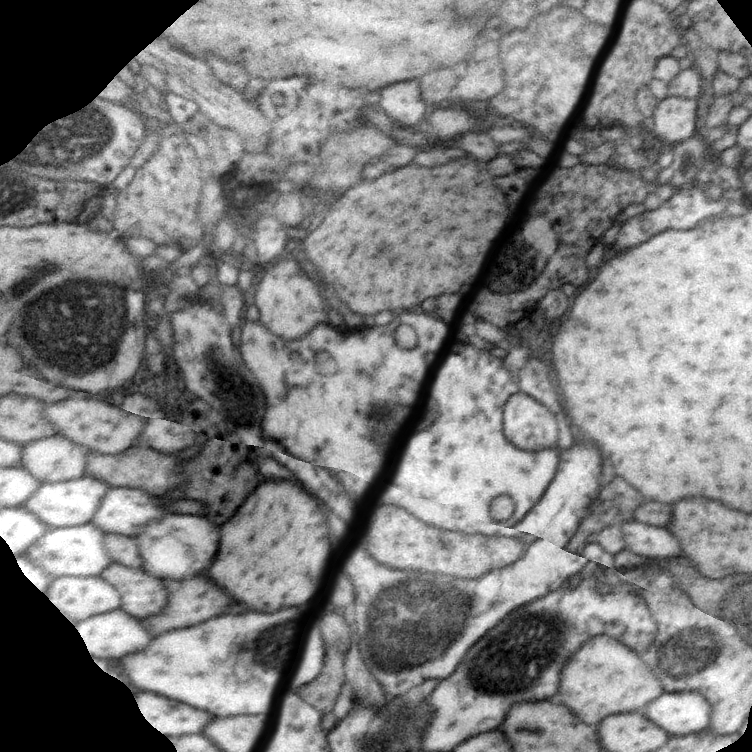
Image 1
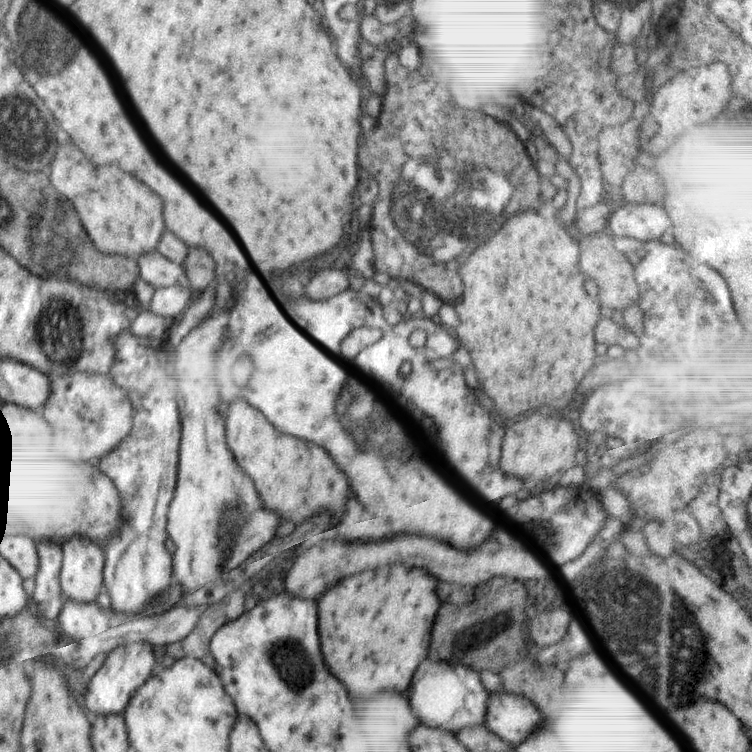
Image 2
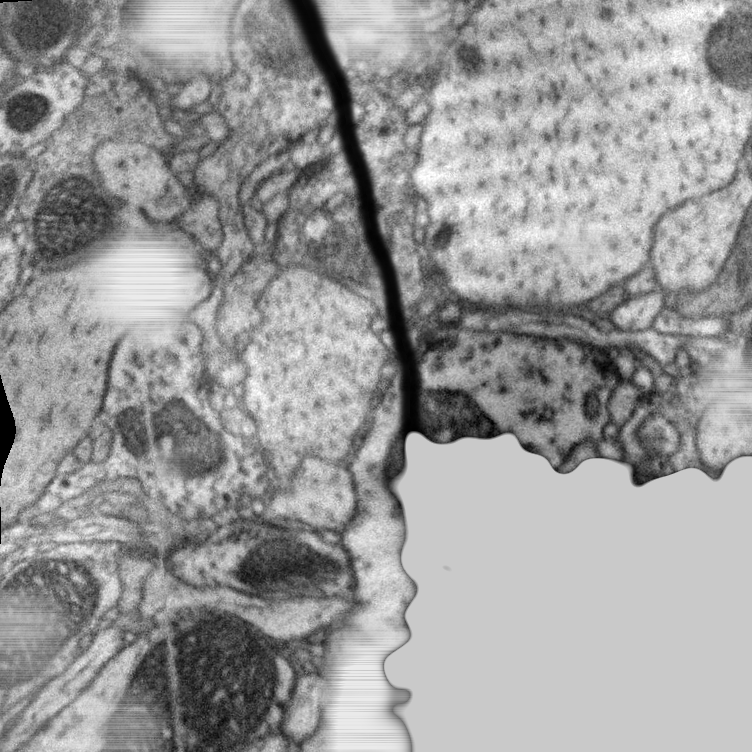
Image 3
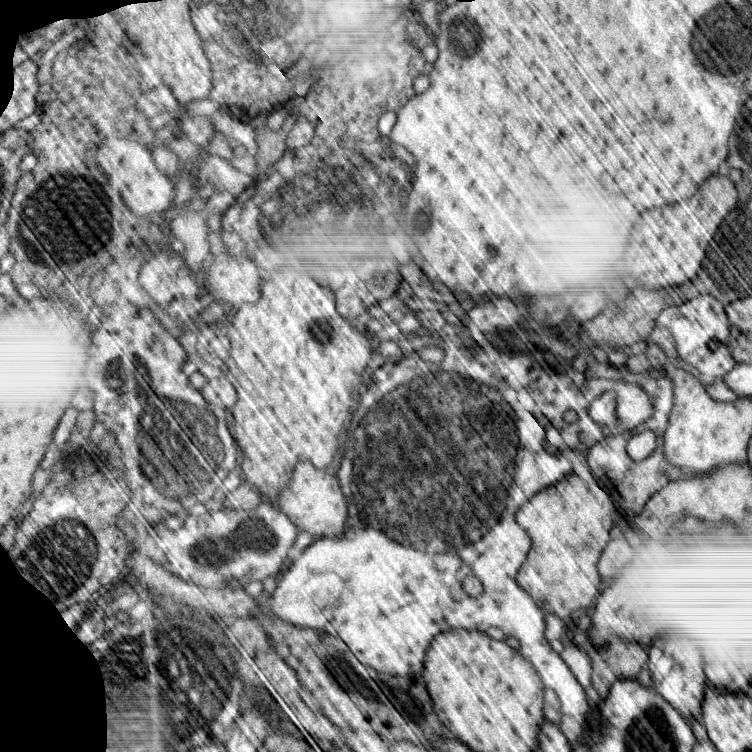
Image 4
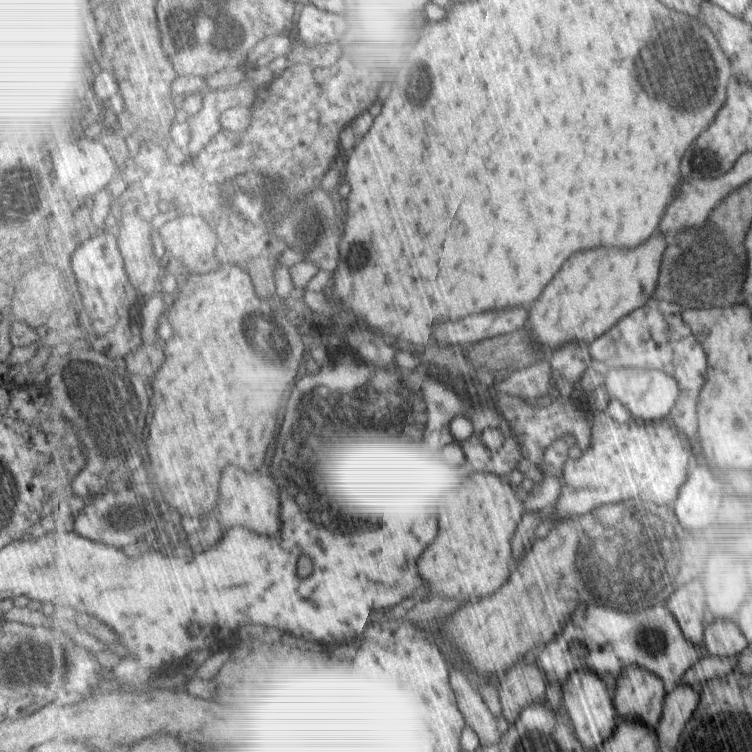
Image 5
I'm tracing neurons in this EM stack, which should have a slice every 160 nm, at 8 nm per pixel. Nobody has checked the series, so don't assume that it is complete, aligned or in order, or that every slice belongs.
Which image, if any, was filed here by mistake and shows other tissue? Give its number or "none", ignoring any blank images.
none

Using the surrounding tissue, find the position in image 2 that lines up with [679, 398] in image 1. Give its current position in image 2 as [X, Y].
[204, 168]

